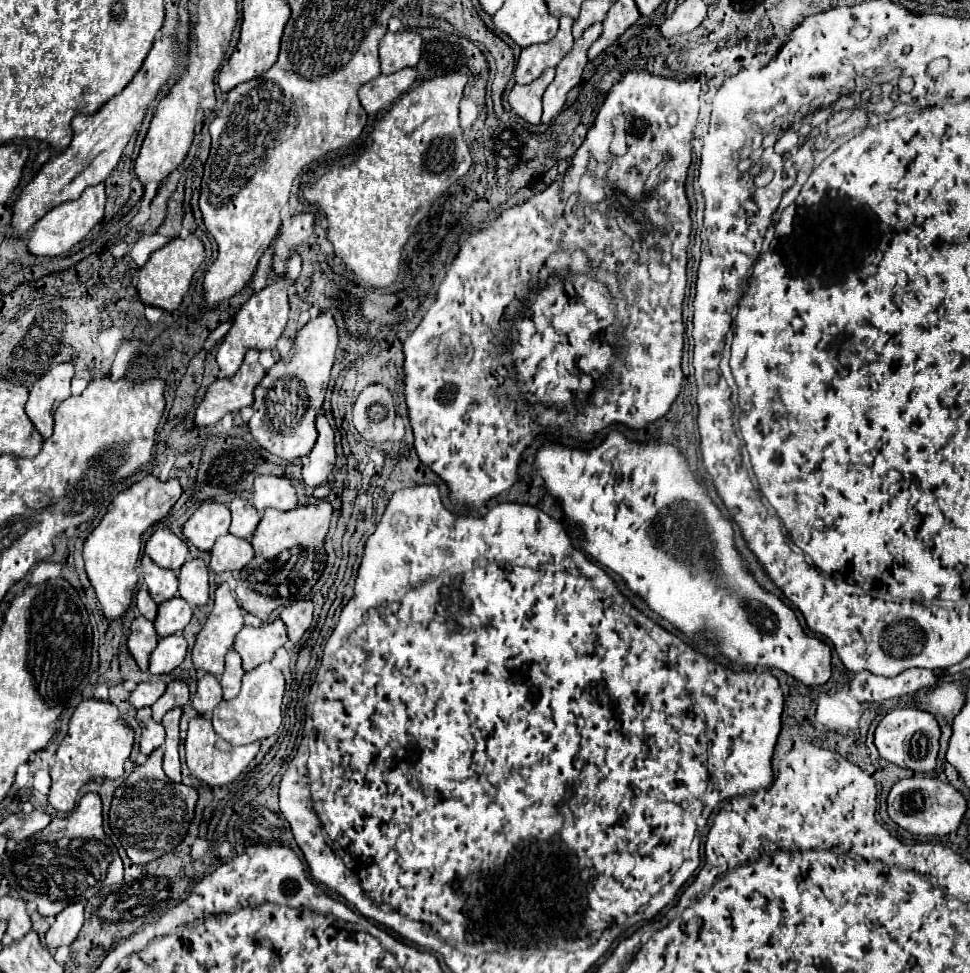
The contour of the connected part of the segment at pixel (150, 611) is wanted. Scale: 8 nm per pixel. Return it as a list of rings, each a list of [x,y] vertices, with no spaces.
[[[140,588],[140,592],[136,594],[136,606],[140,610],[140,614],[146,618],[146,620],[154,620],[156,618],[156,602],[150,598],[150,594],[146,592],[146,588]]]

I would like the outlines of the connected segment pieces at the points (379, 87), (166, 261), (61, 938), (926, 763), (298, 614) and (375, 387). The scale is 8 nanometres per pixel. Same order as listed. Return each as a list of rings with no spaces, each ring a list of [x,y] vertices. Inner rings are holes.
[[[416,68],[398,70],[394,74],[380,74],[378,78],[370,80],[360,88],[360,102],[368,114],[380,112],[384,108],[390,108],[392,102],[408,92],[408,88],[414,84],[418,76]]]
[[[194,234],[178,236],[170,244],[166,244],[164,248],[152,252],[148,262],[140,268],[140,280],[136,284],[140,300],[144,304],[152,304],[152,306],[158,306],[158,308],[168,310],[168,312],[178,310],[180,302],[184,300],[184,296],[190,290],[190,282],[192,282],[194,272],[204,262],[204,258],[206,258],[204,244]]]
[[[70,904],[70,908],[64,908],[56,916],[54,924],[48,928],[46,946],[50,950],[54,950],[58,946],[70,946],[76,940],[82,924],[84,924],[84,906]]]
[[[900,708],[900,710],[888,712],[880,720],[874,732],[874,744],[880,756],[900,768],[908,768],[914,772],[930,772],[936,768],[938,738],[940,738],[940,726],[936,718],[930,712],[924,712],[918,708]]]
[[[300,600],[300,602],[294,602],[290,606],[286,606],[280,614],[280,618],[284,620],[286,628],[288,628],[288,638],[292,644],[300,642],[304,632],[310,628],[312,624],[312,602],[310,600]]]
[[[372,384],[364,388],[354,402],[354,428],[362,438],[370,442],[392,440],[392,428],[396,420],[396,404],[392,392],[384,384]]]

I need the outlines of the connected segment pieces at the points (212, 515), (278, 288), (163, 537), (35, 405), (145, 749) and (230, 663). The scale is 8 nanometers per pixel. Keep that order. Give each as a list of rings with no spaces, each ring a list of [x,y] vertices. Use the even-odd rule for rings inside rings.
[[[204,502],[182,526],[182,534],[198,548],[212,550],[218,536],[228,534],[230,510],[220,502]]]
[[[298,276],[278,278],[276,284],[270,284],[270,286],[262,288],[260,292],[252,294],[252,298],[236,312],[234,324],[232,324],[230,332],[224,336],[222,346],[218,350],[218,356],[216,356],[216,362],[220,366],[222,376],[232,378],[238,372],[238,368],[250,348],[256,348],[256,350],[274,350],[276,348],[276,342],[282,336],[286,322],[288,322],[288,312],[290,312],[288,288],[290,288],[290,284],[296,282],[296,278]]]
[[[160,528],[146,542],[146,554],[154,560],[154,564],[176,572],[188,560],[188,546],[172,530]]]
[[[70,362],[60,364],[52,368],[48,374],[44,374],[44,378],[38,380],[30,390],[30,398],[26,402],[26,414],[44,440],[52,434],[54,426],[52,414],[56,406],[70,396],[72,374],[74,368]]]
[[[142,708],[136,714],[136,720],[142,728],[142,738],[140,738],[140,752],[142,754],[150,754],[152,750],[160,748],[164,744],[164,726],[152,720],[150,708]]]
[[[230,650],[226,654],[226,670],[220,676],[220,684],[224,688],[224,700],[232,700],[238,696],[240,692],[240,680],[244,676],[244,668],[242,668],[242,660],[238,656],[238,652]]]

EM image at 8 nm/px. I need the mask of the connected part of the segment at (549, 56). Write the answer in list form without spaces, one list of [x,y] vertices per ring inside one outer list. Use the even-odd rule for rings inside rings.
[[[562,16],[560,30],[550,42],[538,44],[538,46],[528,46],[522,50],[522,54],[516,62],[516,72],[514,72],[516,84],[530,84],[546,68],[560,64],[560,60],[566,56],[566,52],[570,52],[574,46],[572,24],[574,24],[574,20],[570,16]]]

